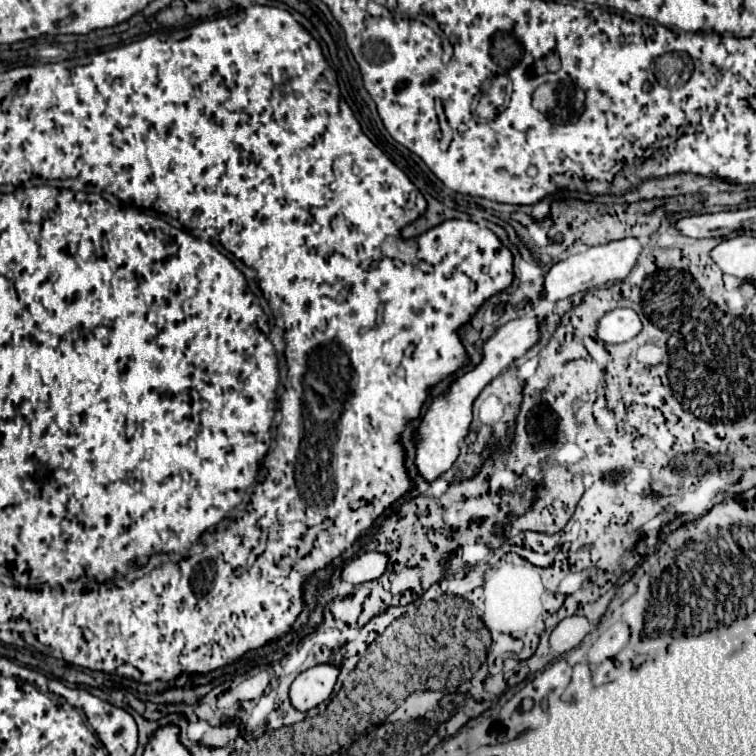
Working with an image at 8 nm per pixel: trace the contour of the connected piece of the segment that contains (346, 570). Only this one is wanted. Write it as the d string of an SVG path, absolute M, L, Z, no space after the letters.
M361 553L355 559L347 561L341 569L341 581L347 583L365 583L377 579L387 565L387 555L381 553Z

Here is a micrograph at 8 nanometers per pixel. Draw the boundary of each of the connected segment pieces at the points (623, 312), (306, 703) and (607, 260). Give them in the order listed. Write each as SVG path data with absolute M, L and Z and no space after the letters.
M613 309L597 323L597 337L607 343L625 343L641 331L641 321L633 309Z
M319 663L299 673L291 685L293 707L299 711L307 711L323 703L331 695L337 677L339 677L339 665L333 663Z
M633 237L621 239L621 241L611 241L605 245L597 245L597 247L587 247L585 251L579 253L571 253L565 255L563 259L557 259L551 269L545 275L543 281L543 289L541 289L541 297L547 301L559 301L565 297L571 297L579 291L589 291L595 287L601 287L609 281L619 281L625 279L627 273L631 271L631 267L635 265L637 257L641 251L641 243Z

